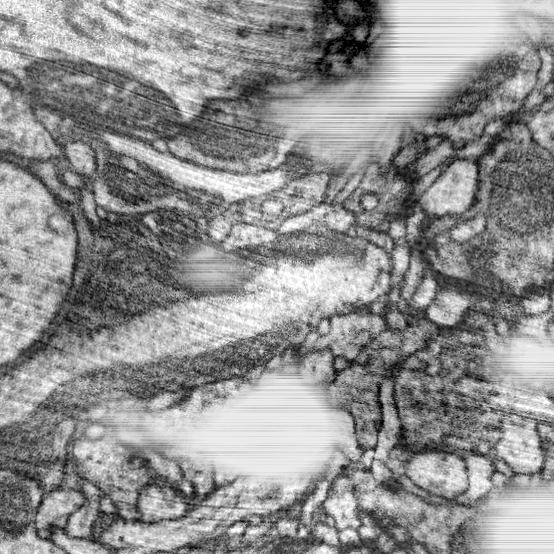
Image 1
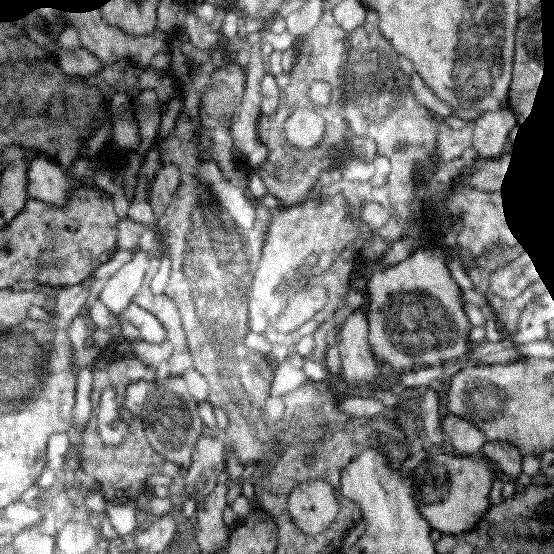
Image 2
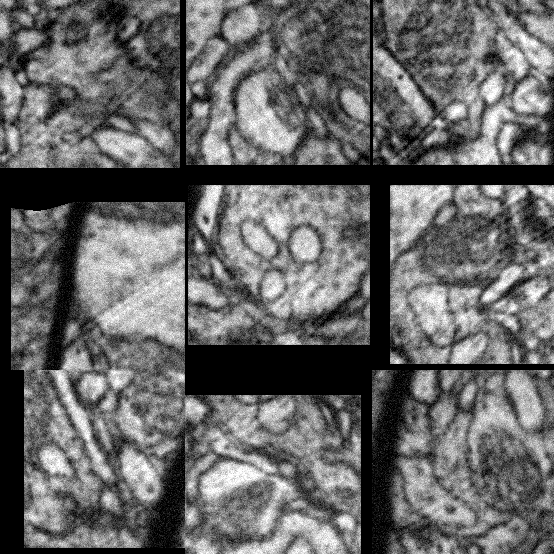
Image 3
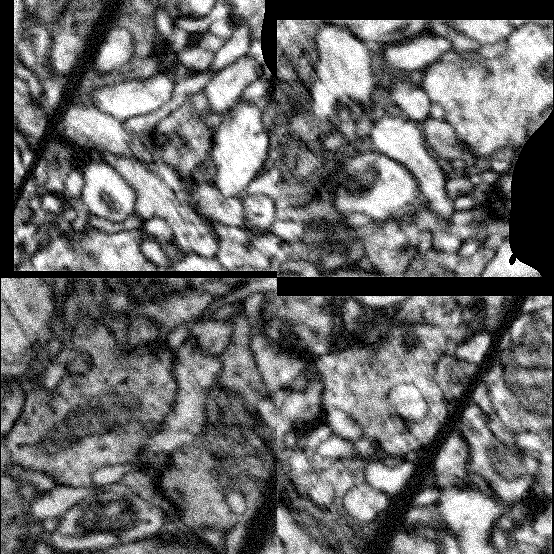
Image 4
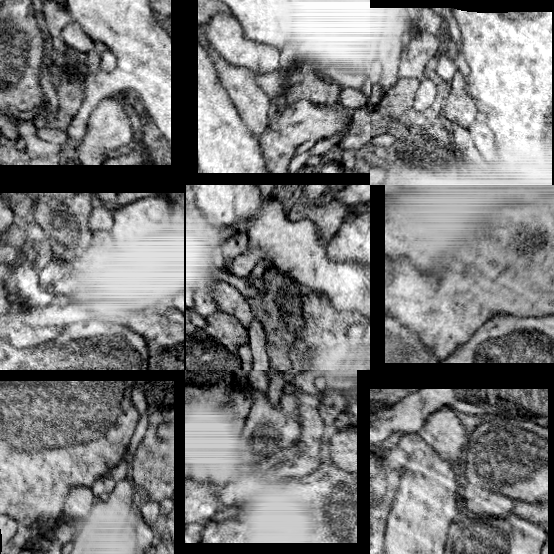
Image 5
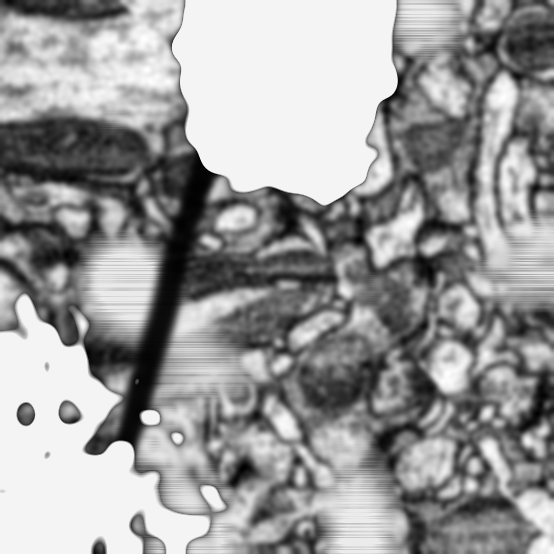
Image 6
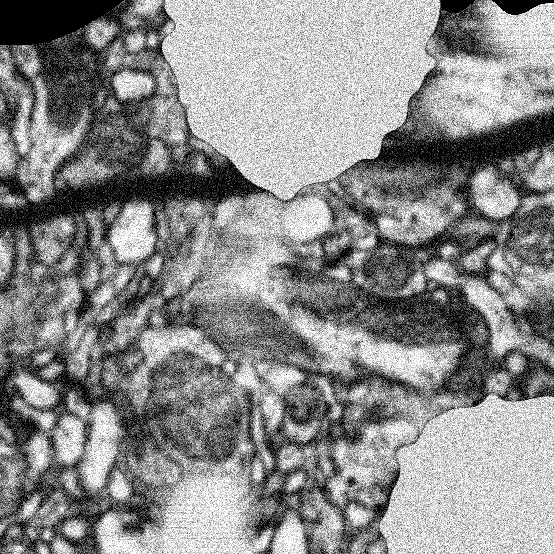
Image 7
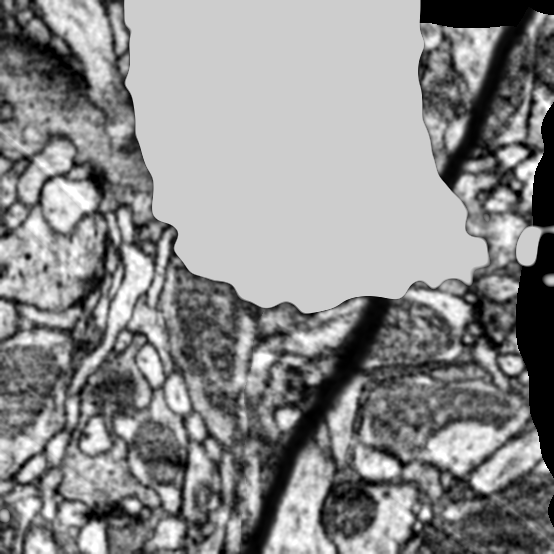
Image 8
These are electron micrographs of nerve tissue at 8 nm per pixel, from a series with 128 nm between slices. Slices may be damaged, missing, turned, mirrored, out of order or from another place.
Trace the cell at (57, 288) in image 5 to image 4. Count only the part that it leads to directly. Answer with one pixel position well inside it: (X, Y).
(94, 418)

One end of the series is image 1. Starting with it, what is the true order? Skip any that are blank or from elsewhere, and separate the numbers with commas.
1, 6, 7, 4, 3, 2, 8, 5

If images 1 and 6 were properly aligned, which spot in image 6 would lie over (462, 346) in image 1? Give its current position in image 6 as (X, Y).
(390, 301)

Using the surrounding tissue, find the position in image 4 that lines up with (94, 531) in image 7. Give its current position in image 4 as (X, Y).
(399, 175)

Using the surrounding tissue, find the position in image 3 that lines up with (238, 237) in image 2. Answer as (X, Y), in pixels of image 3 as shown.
(415, 27)

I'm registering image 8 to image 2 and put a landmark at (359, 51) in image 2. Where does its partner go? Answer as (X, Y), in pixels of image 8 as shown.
(426, 67)

